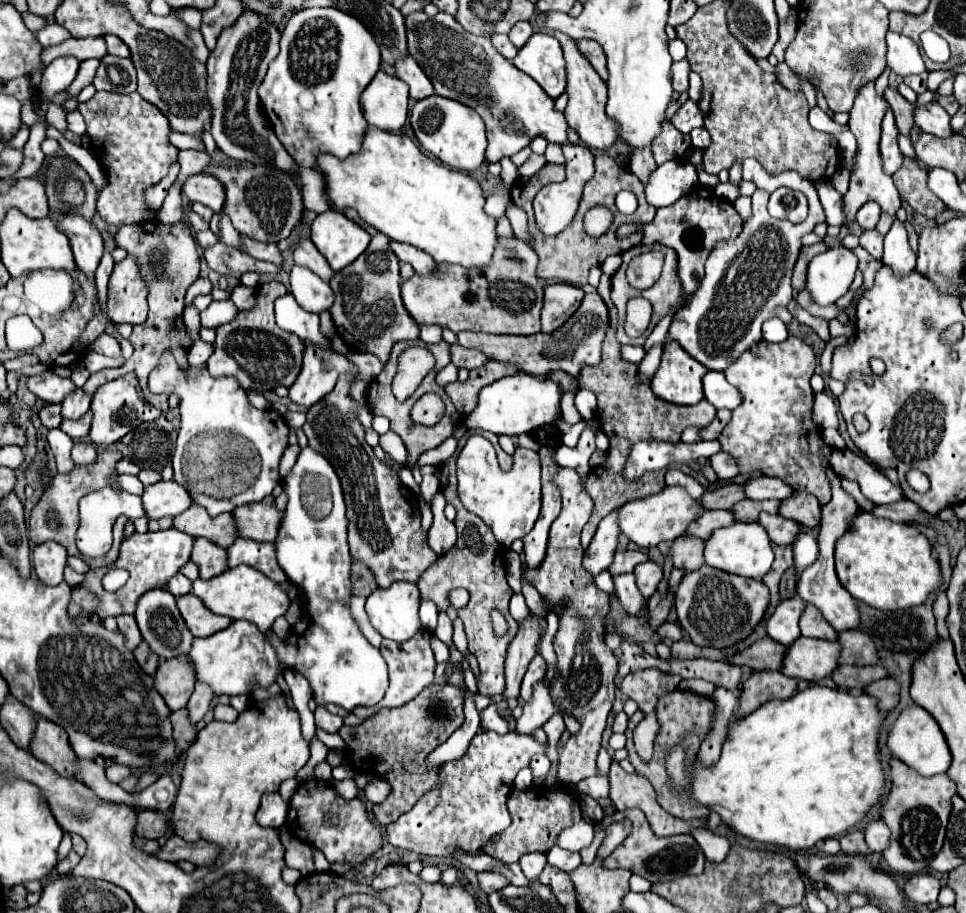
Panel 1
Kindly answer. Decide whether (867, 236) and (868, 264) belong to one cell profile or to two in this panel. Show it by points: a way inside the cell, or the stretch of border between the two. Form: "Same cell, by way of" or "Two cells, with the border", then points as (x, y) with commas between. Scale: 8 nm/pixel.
Two cells, with the border (859, 246), (861, 248), (864, 248), (868, 253), (870, 253), (870, 255), (872, 255), (874, 259), (881, 261)

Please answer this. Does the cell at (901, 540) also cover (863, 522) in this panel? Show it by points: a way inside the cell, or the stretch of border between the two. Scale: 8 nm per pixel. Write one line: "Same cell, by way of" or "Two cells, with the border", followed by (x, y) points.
Same cell, by way of (897, 536), (874, 533)

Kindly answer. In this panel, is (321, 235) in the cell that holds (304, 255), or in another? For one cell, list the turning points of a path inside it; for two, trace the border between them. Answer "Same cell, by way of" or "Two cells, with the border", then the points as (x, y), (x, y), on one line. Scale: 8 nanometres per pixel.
Two cells, with the border (308, 236), (335, 272)

